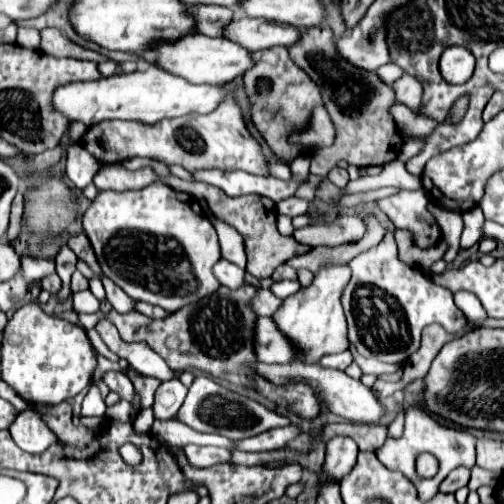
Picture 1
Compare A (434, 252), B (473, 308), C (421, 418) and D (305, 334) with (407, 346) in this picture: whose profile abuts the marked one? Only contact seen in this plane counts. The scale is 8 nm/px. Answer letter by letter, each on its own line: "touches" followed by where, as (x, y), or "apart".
A: touches (401, 258)
B: touches (459, 307)
C: apart
D: touches (342, 305)

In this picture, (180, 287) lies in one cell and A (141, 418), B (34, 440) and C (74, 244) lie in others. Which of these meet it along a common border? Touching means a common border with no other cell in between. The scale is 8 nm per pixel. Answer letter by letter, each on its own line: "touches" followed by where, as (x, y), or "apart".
A: apart
B: apart
C: touches (93, 251)

